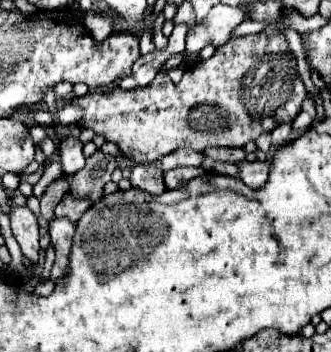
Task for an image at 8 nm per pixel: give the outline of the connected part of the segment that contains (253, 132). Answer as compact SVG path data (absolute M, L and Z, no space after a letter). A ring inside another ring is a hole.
M252 34L216 48L212 58L188 68L178 84L162 68L144 88L90 92L74 98L72 106L84 112L84 118L78 122L82 130L88 128L114 142L122 156L132 162L150 164L184 146L196 152L204 152L210 146L242 148L250 140L258 140L260 134L294 120L304 98L306 86L300 80L286 36ZM226 98L238 98L238 104L226 108L220 104Z

